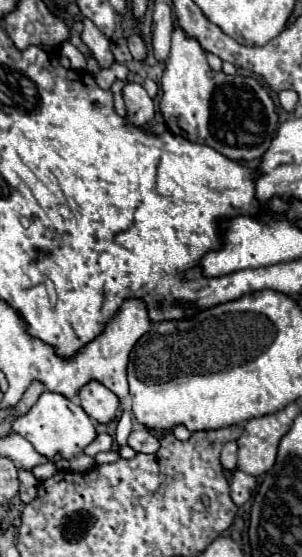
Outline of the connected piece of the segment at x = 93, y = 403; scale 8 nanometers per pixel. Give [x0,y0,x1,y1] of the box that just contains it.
[79,379,119,423]

